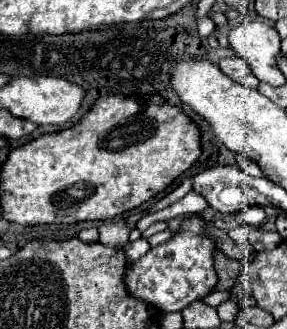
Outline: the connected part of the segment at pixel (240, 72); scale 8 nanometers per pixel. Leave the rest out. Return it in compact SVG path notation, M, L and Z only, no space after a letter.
M238 55L226 57L220 61L220 69L234 81L246 85L246 87L258 87L258 77L252 73L252 67Z

